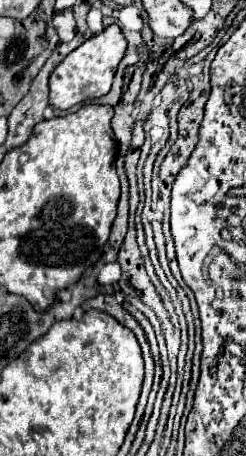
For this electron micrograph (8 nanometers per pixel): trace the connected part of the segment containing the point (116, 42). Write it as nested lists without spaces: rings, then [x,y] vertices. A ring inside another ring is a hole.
[[[118,24],[104,28],[104,32],[88,38],[76,50],[72,50],[50,74],[50,106],[58,110],[68,110],[80,102],[104,96],[110,92],[116,68],[122,60],[126,48],[126,40],[120,32]]]

